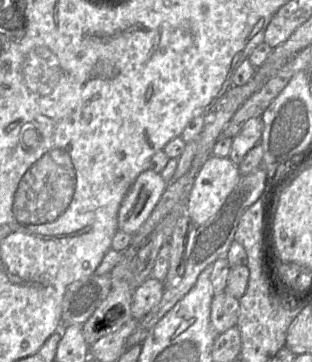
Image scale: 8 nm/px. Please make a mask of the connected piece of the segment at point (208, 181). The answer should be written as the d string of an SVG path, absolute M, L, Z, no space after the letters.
M210 156L200 168L186 198L186 213L195 225L214 216L241 178L229 157Z

